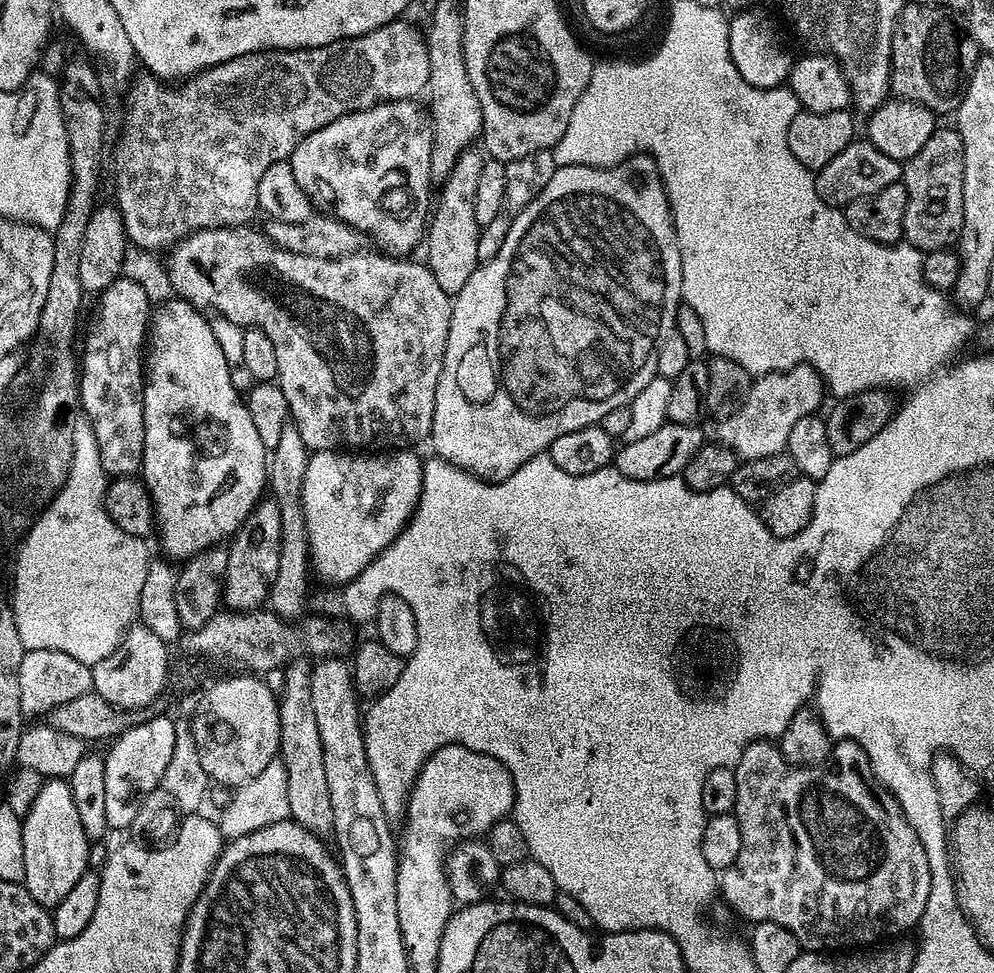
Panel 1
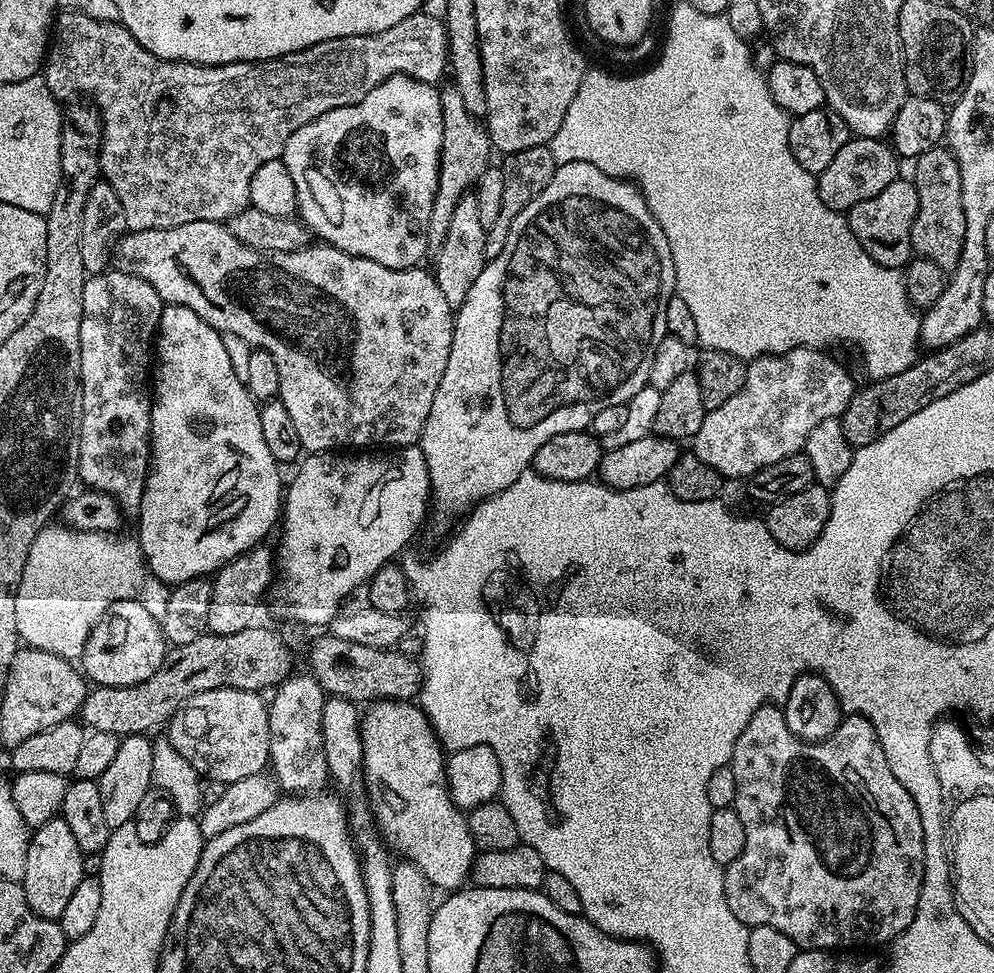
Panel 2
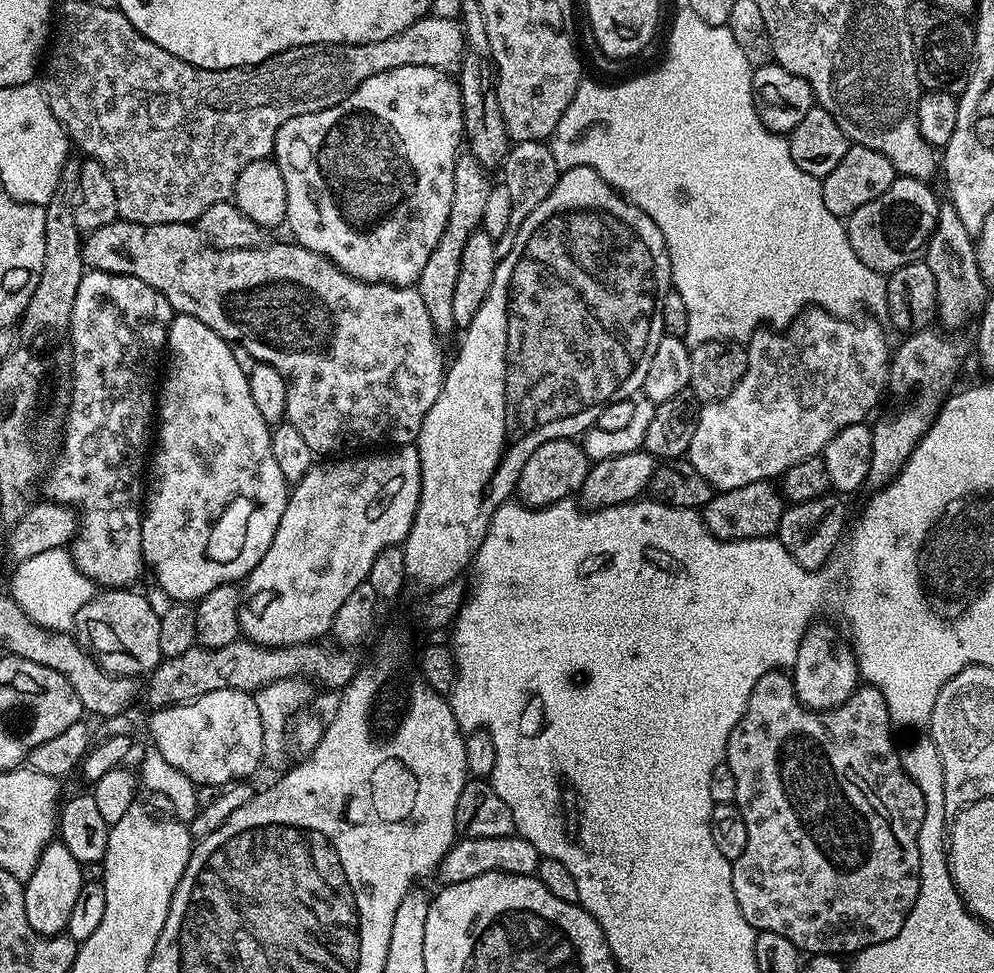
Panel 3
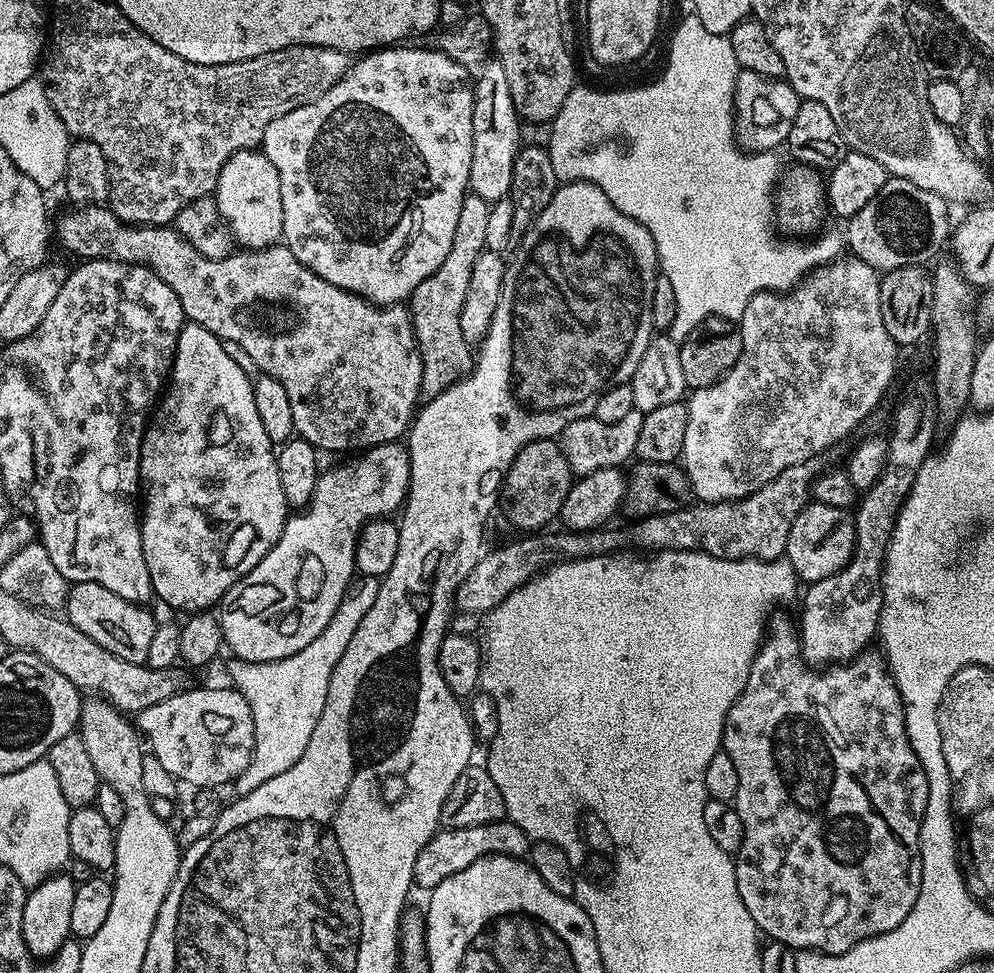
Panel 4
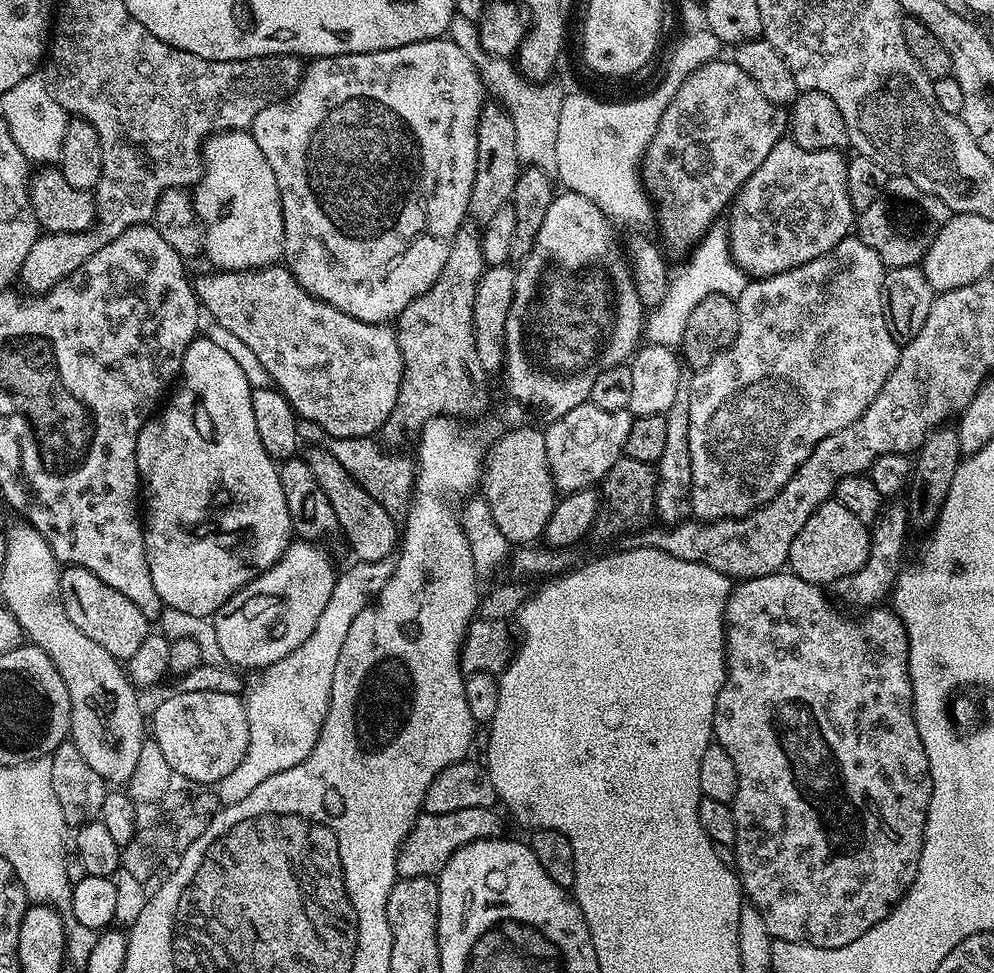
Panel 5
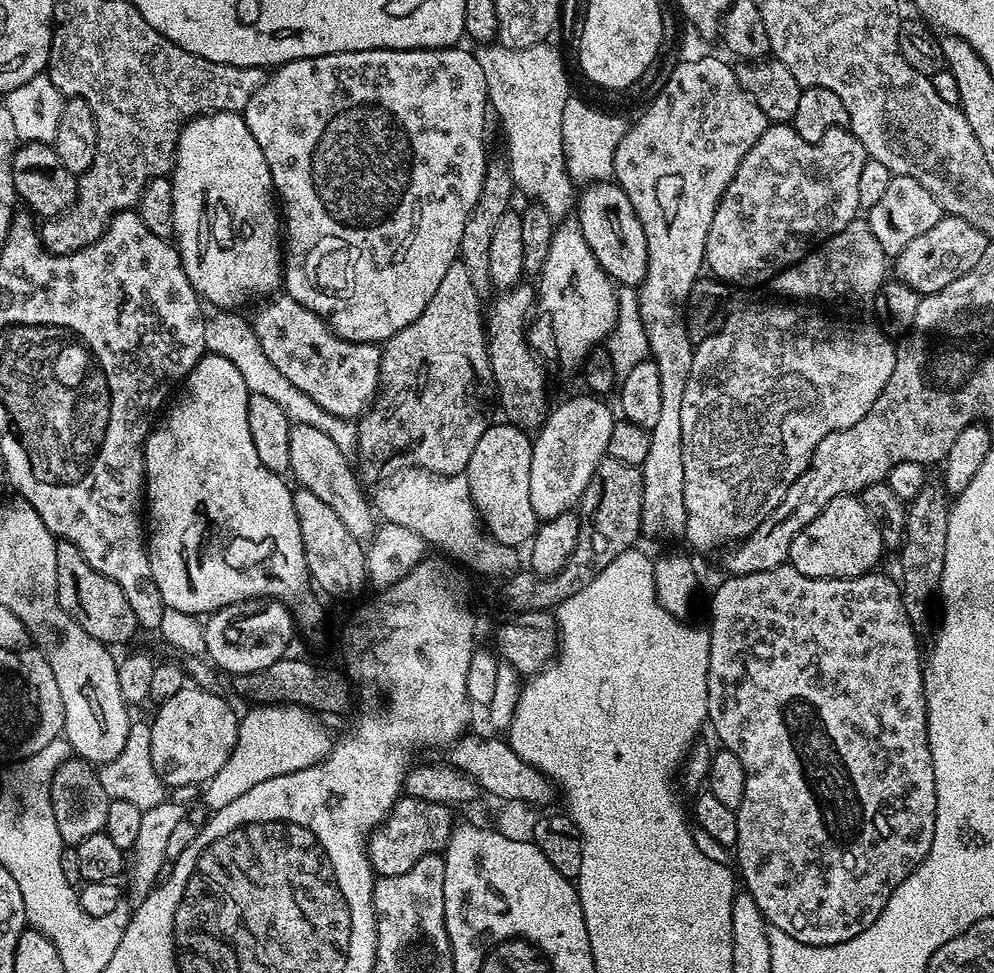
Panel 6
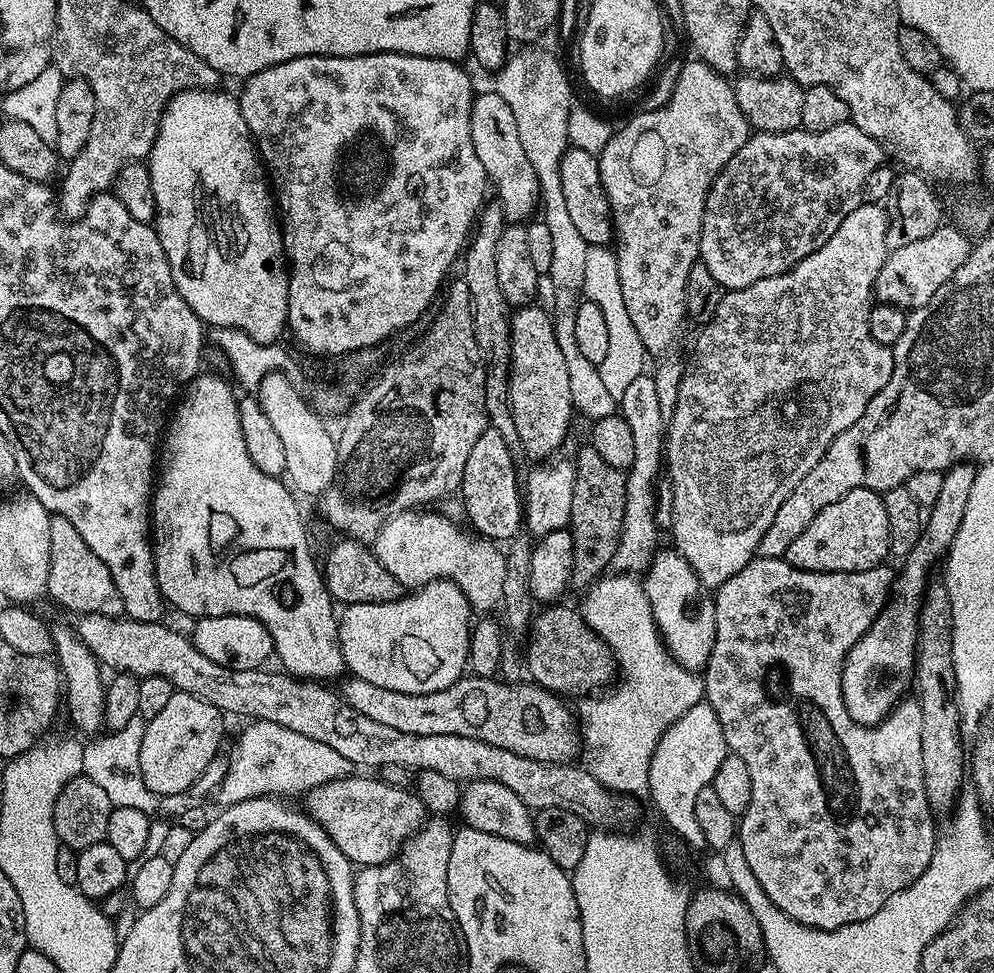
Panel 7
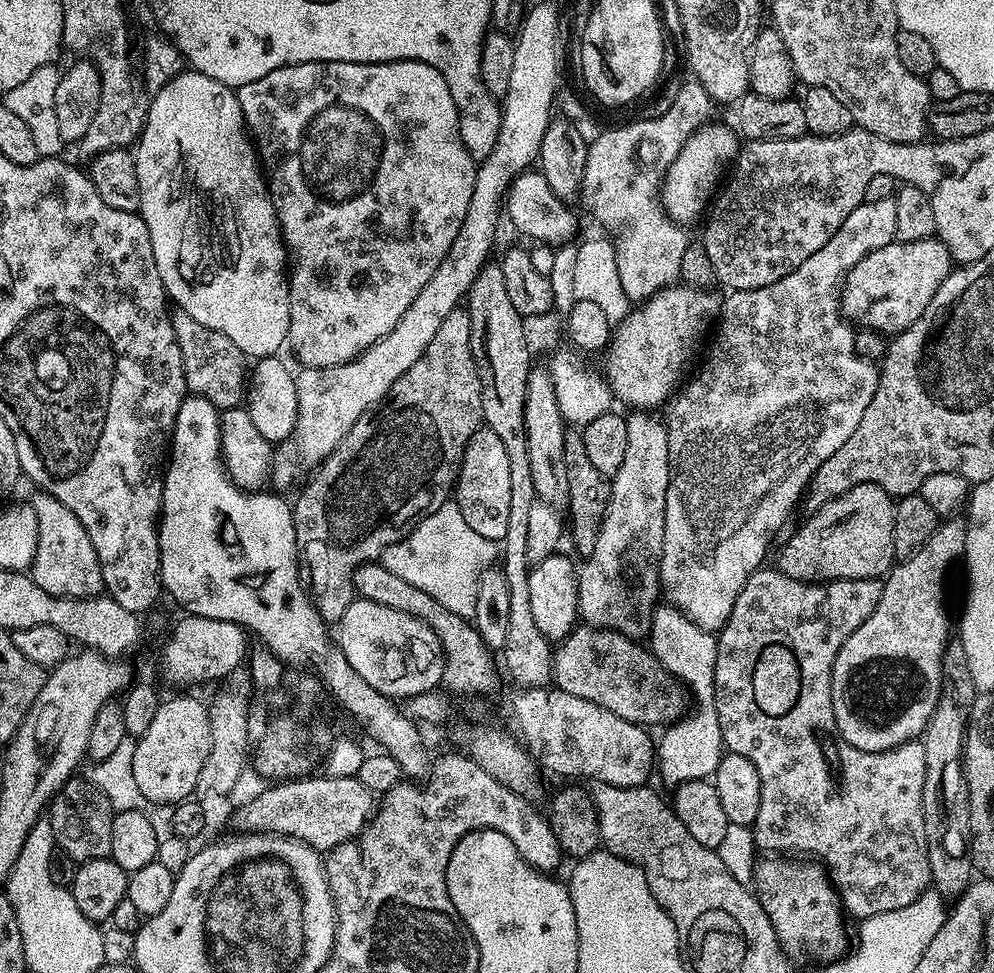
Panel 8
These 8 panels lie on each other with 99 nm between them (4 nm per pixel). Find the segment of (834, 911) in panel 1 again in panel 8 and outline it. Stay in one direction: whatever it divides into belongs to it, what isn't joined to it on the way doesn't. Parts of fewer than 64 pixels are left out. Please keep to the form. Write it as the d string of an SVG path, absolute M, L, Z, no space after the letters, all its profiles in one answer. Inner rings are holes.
M761 567L742 586L738 598L734 602L734 610L717 639L717 666L714 670L714 686L716 687L716 706L718 722L721 723L724 747L734 754L742 754L742 758L750 758L758 770L758 778L762 782L762 802L758 802L758 818L750 826L752 837L756 839L756 847L764 854L799 854L804 858L815 858L824 866L832 883L836 885L836 893L849 917L856 916L857 921L865 920L868 916L882 914L886 910L902 910L902 906L910 906L914 898L929 891L932 884L930 870L930 854L926 842L926 822L922 806L922 786L926 782L926 750L919 739L907 740L896 748L885 752L867 752L858 750L858 746L850 746L846 738L836 731L834 718L834 702L832 701L832 671L834 658L838 658L838 650L874 614L874 606L878 606L878 598L882 598L883 583L875 580L829 580L807 584L804 580L795 580L780 571L779 567Z

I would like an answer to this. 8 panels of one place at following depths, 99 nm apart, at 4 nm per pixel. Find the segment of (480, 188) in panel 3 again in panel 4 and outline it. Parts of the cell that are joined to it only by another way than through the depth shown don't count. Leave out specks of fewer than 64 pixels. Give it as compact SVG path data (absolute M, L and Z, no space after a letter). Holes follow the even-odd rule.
M467 195L458 213L458 227L454 229L454 243L442 266L413 290L410 297L412 325L422 358L421 397L431 398L442 394L450 385L461 380L472 370L474 348L462 338L462 302L466 302L466 290L470 287L470 274L478 254L485 251L486 226L490 219L489 205L482 198Z

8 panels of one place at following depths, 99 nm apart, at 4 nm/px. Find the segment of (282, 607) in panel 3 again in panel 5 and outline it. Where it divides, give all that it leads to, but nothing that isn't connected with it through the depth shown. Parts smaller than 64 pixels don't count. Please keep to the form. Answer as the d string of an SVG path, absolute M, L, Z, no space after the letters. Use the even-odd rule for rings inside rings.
M316 542L289 543L273 568L239 588L211 617L216 644L229 665L240 670L266 669L298 650L314 634L314 626L318 626L318 618L322 618L322 610L330 602L330 594L334 594L338 575L338 568L320 548L323 547Z

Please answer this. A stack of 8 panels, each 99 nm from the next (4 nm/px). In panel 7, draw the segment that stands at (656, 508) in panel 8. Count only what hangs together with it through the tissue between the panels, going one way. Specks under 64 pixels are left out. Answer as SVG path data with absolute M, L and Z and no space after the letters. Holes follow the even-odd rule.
M643 374L634 379L626 389L626 394L618 402L618 414L626 418L630 431L634 437L634 462L626 470L628 481L626 482L626 514L622 522L622 534L618 542L618 550L614 550L611 571L616 574L640 574L652 563L652 558L658 551L656 544L656 497L657 485L652 485L652 480L659 481L662 476L662 465L666 460L666 418L662 414L662 406L658 406L658 390L654 387L654 375Z

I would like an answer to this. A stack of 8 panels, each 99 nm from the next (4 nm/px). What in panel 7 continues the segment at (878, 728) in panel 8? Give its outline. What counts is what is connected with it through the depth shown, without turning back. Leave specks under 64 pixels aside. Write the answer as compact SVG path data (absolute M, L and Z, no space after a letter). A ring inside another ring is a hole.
M965 462L955 464L944 473L942 491L938 494L938 502L934 502L934 506L927 509L924 533L922 538L918 538L918 546L914 546L914 550L910 550L910 554L903 557L901 564L904 565L901 566L900 572L898 568L898 575L894 580L894 591L888 604L880 612L880 617L872 624L865 636L852 647L846 658L842 670L842 698L846 702L846 710L850 714L850 718L854 718L854 722L871 726L888 719L893 708L900 703L902 697L907 693L904 691L907 690L908 683L909 686L913 683L916 675L916 635L918 634L920 601L924 598L924 589L930 583L928 575L931 574L936 559L938 559L938 564L941 557L952 547L954 534L958 534L958 526L962 526L962 517L966 515L966 502L970 502L970 486L974 486L976 469L975 463Z

